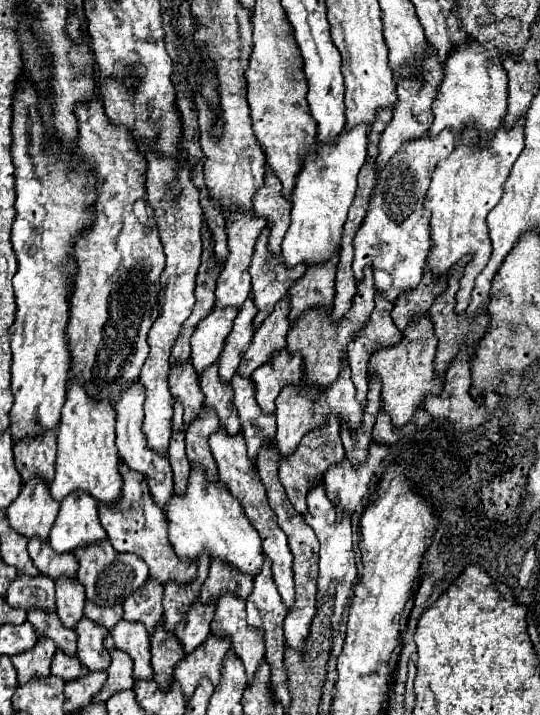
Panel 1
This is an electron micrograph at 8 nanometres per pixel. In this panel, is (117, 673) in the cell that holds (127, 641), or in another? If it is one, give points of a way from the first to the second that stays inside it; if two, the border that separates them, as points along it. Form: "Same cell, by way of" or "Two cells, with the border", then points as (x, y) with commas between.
Two cells, with the border (109, 650), (121, 649), (122, 651), (128, 652), (130, 654), (130, 657), (132, 658), (134, 664), (133, 676), (135, 677), (135, 679)

